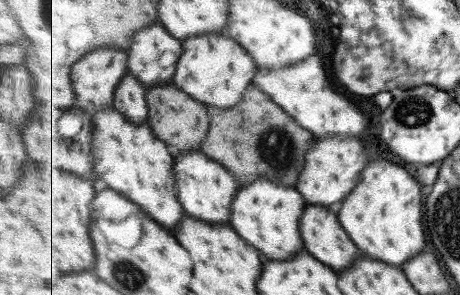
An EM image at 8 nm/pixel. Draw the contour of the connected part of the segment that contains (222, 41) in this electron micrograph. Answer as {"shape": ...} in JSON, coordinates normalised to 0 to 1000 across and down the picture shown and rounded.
{"shape":[[[446,112],[428,122],[398,142],[398,186],[385,214],[376,281],[450,359],[467,356],[480,369],[511,363],[528,339],[541,288],[552,285],[561,241],[557,203],[493,112]]]}

